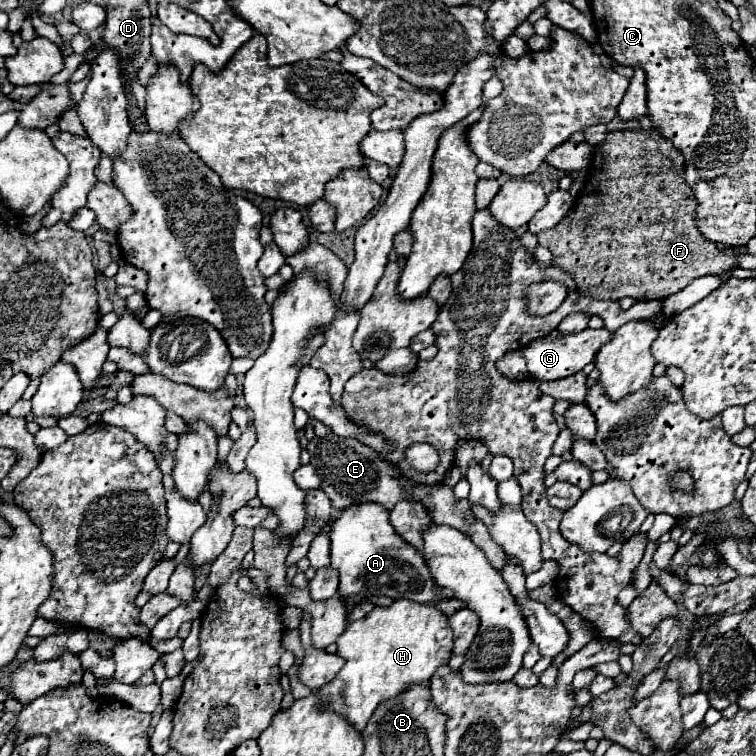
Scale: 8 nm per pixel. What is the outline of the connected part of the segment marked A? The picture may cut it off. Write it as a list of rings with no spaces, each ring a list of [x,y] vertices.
[[[354,504],[354,508],[338,510],[330,526],[332,568],[340,572],[340,594],[372,594],[390,598],[408,598],[416,602],[442,602],[456,598],[448,588],[436,586],[424,558],[404,542],[390,524],[390,510],[380,504]]]

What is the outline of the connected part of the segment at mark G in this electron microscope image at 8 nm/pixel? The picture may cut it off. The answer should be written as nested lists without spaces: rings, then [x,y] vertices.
[[[586,328],[578,334],[564,334],[564,336],[558,336],[562,332],[554,330],[550,334],[556,334],[556,336],[538,338],[534,342],[530,342],[526,348],[522,348],[522,354],[528,360],[528,370],[536,380],[560,380],[560,378],[580,372],[586,364],[592,364],[596,360],[600,346],[606,344],[608,340],[612,340],[612,332],[606,328],[600,328],[600,330]]]

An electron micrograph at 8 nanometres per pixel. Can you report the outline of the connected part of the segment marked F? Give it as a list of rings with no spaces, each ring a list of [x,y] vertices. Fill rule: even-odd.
[[[616,130],[608,132],[606,140],[594,148],[588,178],[584,188],[576,194],[574,208],[570,208],[558,228],[538,234],[538,244],[550,248],[554,266],[574,276],[582,296],[596,300],[622,300],[626,296],[634,300],[666,300],[700,276],[720,276],[722,282],[730,280],[730,272],[738,268],[738,256],[746,252],[744,246],[718,250],[714,242],[698,232],[694,216],[696,200],[684,180],[684,156],[674,144],[658,130]]]

